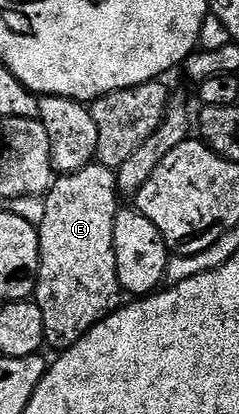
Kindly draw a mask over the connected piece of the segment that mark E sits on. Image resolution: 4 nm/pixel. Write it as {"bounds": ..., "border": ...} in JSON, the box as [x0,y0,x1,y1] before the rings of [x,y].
{"bounds":[33,164,124,352],"border":[[[91,164],[80,168],[80,172],[55,177],[44,199],[44,222],[37,226],[40,264],[33,301],[37,302],[44,316],[46,346],[54,349],[54,352],[61,352],[72,348],[72,344],[79,342],[84,334],[114,313],[124,302],[124,291],[116,272],[116,248],[112,244],[112,231],[116,229],[116,216],[120,209],[118,176],[107,166]]]}

